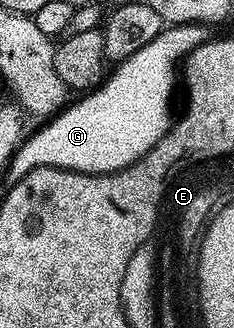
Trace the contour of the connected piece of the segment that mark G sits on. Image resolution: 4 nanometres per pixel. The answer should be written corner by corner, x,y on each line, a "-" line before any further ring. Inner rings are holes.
181,23
175,26
164,26
163,32
145,49
137,49
133,57
122,60
115,72
108,74
94,91
84,94
80,103
72,102
66,109
59,111
50,121
44,122
40,131
35,131
22,140
21,147
27,151
47,151
47,156
41,159
45,167
65,167
69,171
90,171
102,173
105,171
119,171
135,163
161,141
173,122
171,115
171,90
177,87
177,68
184,62
185,56
212,38
210,26
203,23

